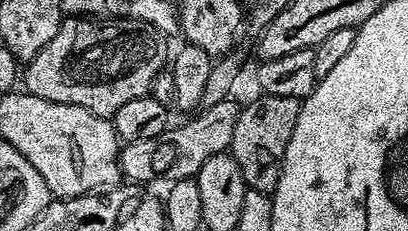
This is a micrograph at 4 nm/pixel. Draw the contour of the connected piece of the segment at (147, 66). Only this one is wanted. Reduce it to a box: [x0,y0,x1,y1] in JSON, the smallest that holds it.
[22,16,166,119]

